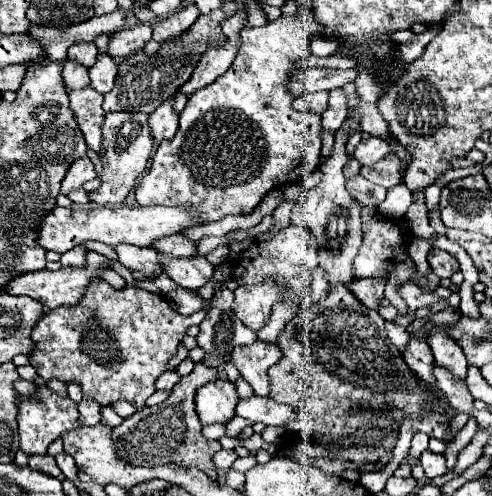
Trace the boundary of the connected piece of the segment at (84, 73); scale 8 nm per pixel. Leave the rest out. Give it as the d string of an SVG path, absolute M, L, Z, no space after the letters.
M64 60L64 72L62 72L62 80L64 80L64 86L68 90L80 90L80 88L88 88L90 86L90 78L88 78L88 70L84 66L80 66L78 62L70 62L70 60Z

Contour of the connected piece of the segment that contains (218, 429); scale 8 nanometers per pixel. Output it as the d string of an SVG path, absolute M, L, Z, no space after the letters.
M214 424L214 426L202 426L202 432L210 440L220 440L226 434L226 424Z

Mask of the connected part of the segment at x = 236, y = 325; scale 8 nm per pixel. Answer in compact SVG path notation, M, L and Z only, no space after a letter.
M220 286L220 290L214 292L208 300L210 310L206 312L206 318L200 324L200 334L196 336L198 346L206 350L204 364L214 368L228 362L238 344L252 344L258 340L256 332L248 330L248 326L232 314L232 298L234 294L226 286Z

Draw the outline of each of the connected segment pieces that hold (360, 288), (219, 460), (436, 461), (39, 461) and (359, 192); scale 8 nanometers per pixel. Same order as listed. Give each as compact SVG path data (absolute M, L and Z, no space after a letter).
M360 278L352 280L350 286L352 294L360 298L360 302L368 308L378 308L378 302L384 296L384 278Z
M220 450L220 452L214 454L214 464L216 464L218 468L230 470L230 466L232 466L232 462L234 462L236 458L238 458L238 456L236 456L234 450Z
M424 450L420 462L422 462L422 466L424 466L426 478L436 478L436 476L442 476L442 474L448 472L444 454L434 454L434 452L430 452L430 450Z
M32 456L30 458L30 464L28 464L32 470L40 470L40 472L44 472L44 474L48 474L48 476L54 476L54 478L58 478L58 480L64 480L64 474L62 474L62 470L58 468L58 464L54 462L54 458L52 456Z
M356 176L354 180L346 182L346 190L356 198L356 202L360 202L360 206L364 208L378 208L378 204L386 198L386 188L376 186L368 180L364 180L362 176Z

